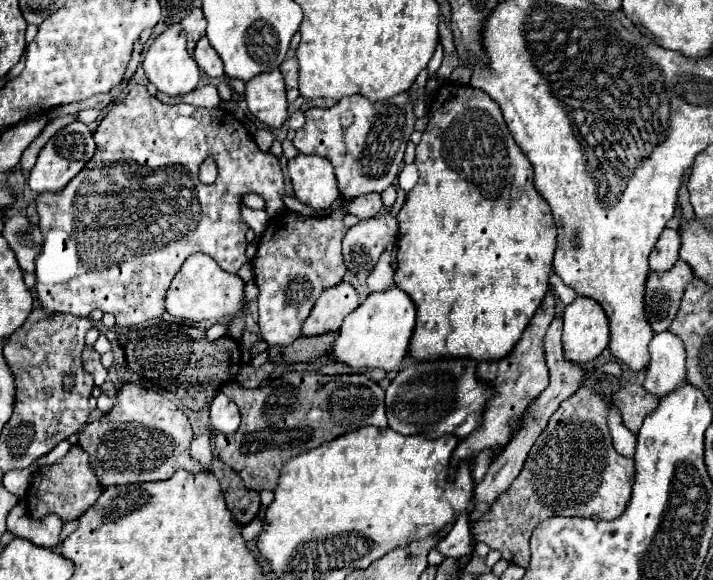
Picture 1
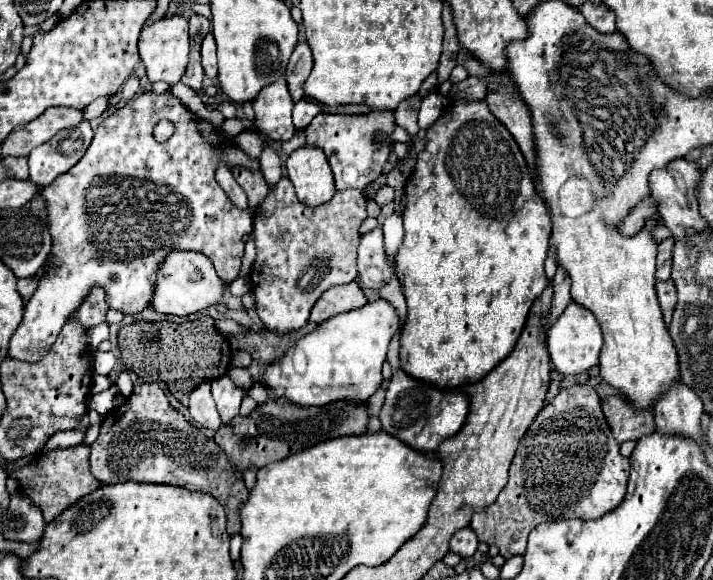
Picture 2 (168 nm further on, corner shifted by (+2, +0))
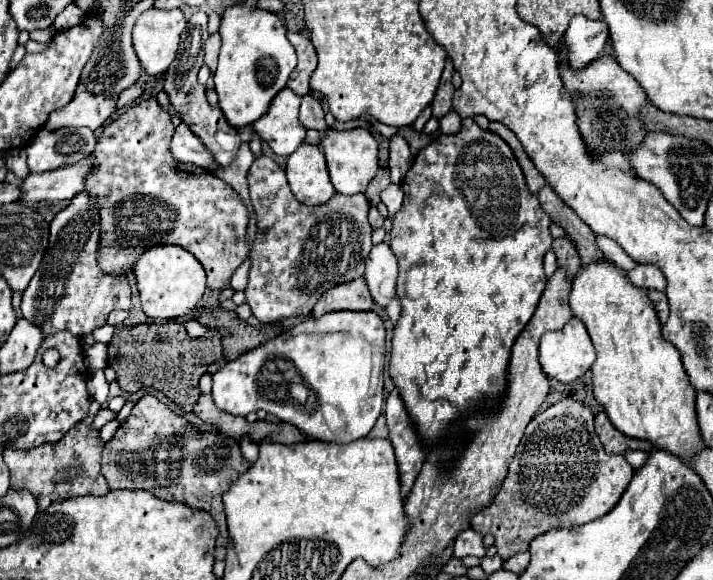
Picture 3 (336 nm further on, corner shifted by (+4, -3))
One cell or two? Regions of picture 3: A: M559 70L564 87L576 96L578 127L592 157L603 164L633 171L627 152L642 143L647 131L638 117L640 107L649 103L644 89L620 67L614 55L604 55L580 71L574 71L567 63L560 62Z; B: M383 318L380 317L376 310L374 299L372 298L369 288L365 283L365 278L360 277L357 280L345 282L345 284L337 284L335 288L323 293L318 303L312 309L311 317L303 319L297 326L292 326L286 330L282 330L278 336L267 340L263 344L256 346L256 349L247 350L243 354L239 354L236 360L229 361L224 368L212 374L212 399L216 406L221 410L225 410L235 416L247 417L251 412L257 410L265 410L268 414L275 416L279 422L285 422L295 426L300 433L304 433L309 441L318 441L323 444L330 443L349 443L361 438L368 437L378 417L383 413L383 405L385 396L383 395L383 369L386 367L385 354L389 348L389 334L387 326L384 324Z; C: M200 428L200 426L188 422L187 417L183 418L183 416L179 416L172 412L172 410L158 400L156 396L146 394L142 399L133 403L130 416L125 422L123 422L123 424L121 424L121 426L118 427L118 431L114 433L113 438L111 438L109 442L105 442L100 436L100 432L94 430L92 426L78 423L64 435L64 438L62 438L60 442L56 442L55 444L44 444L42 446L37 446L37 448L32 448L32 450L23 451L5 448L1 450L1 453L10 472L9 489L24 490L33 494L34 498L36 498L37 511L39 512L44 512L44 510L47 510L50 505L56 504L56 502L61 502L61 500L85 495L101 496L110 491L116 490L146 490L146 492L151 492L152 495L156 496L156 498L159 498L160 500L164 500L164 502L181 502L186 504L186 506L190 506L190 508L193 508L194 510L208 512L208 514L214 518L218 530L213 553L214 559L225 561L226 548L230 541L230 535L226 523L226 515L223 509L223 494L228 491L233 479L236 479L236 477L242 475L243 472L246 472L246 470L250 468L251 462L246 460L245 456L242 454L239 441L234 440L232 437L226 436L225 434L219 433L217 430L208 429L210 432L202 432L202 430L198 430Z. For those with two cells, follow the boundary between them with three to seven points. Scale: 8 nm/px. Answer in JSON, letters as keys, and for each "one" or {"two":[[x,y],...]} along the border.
{"A":"one","B":{"two":[[375,310],[341,309],[332,310],[317,317],[311,317]]},"C":{"two":[[105,442],[100,458],[100,473],[107,481],[110,490]]}}

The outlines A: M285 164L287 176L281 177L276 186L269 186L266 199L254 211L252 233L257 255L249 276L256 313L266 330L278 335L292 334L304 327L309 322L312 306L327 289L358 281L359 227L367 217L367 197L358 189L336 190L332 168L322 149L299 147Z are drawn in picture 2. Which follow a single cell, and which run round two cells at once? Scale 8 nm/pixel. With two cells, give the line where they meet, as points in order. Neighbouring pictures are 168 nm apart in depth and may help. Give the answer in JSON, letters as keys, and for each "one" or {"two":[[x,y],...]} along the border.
{"A":{"two":[[287,176],[297,198],[307,206],[317,206],[337,192]]}}

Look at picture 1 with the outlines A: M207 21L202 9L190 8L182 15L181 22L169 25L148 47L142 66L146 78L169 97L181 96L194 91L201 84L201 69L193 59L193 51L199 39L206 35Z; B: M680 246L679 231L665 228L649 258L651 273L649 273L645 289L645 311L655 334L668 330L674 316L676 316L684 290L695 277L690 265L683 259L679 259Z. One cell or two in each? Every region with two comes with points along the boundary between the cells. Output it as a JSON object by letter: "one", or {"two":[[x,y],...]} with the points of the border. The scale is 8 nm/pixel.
{"A":{"two":[[180,22],[186,36],[186,49],[191,54]]},"B":{"two":[[678,257],[670,269],[651,271]]}}

